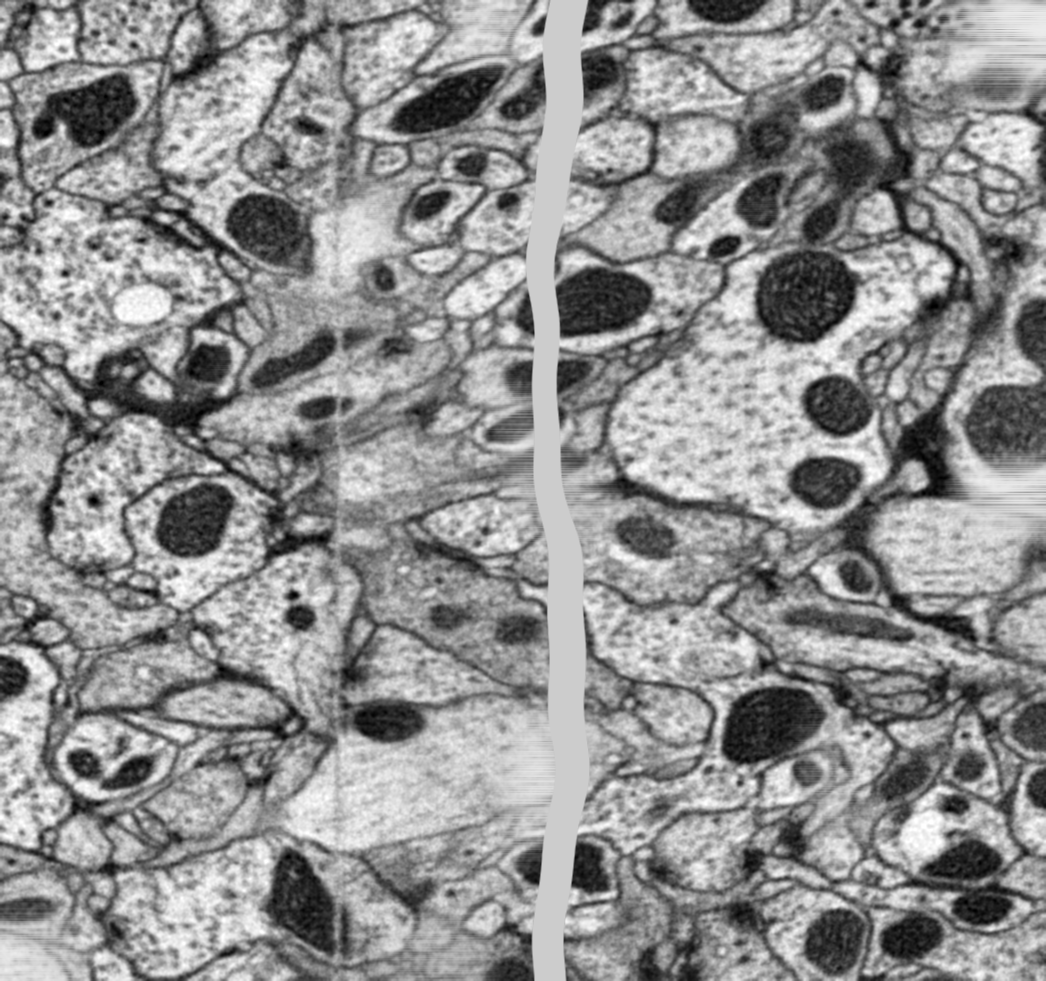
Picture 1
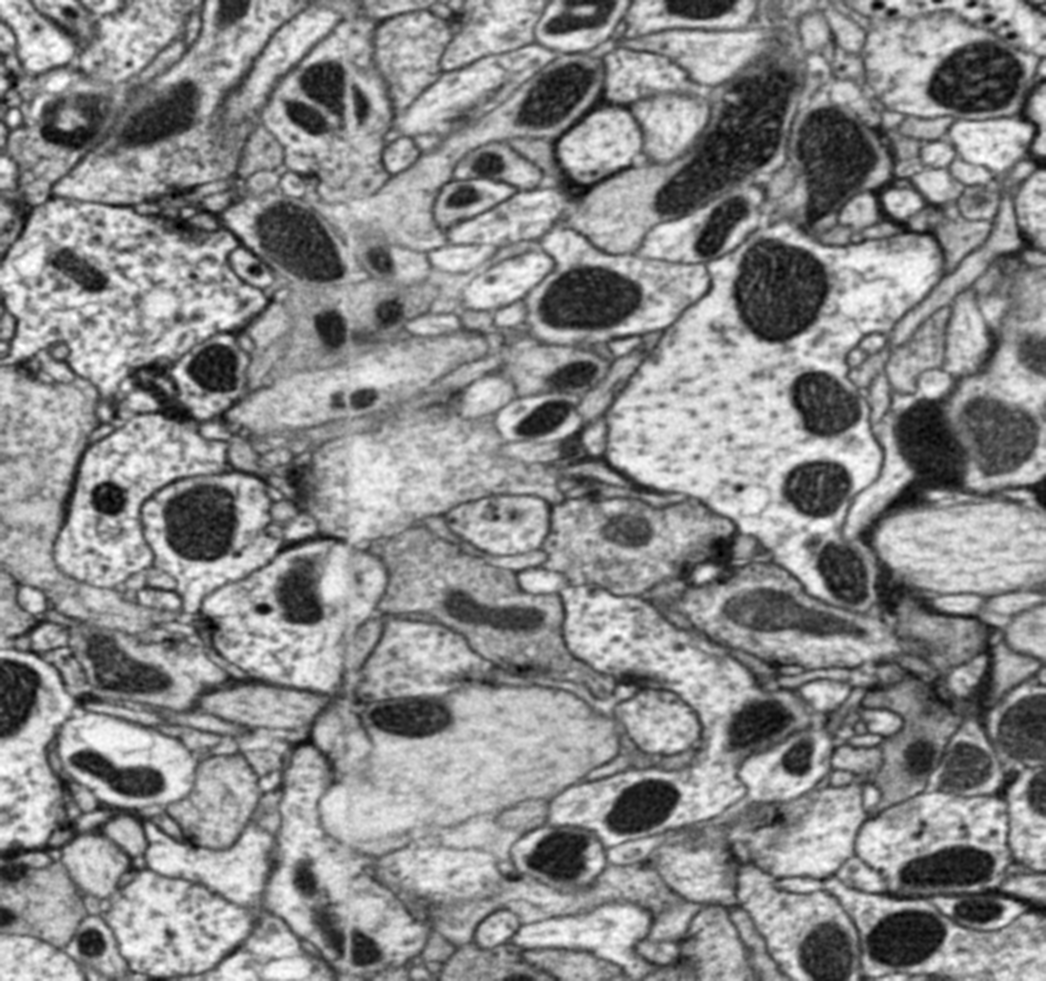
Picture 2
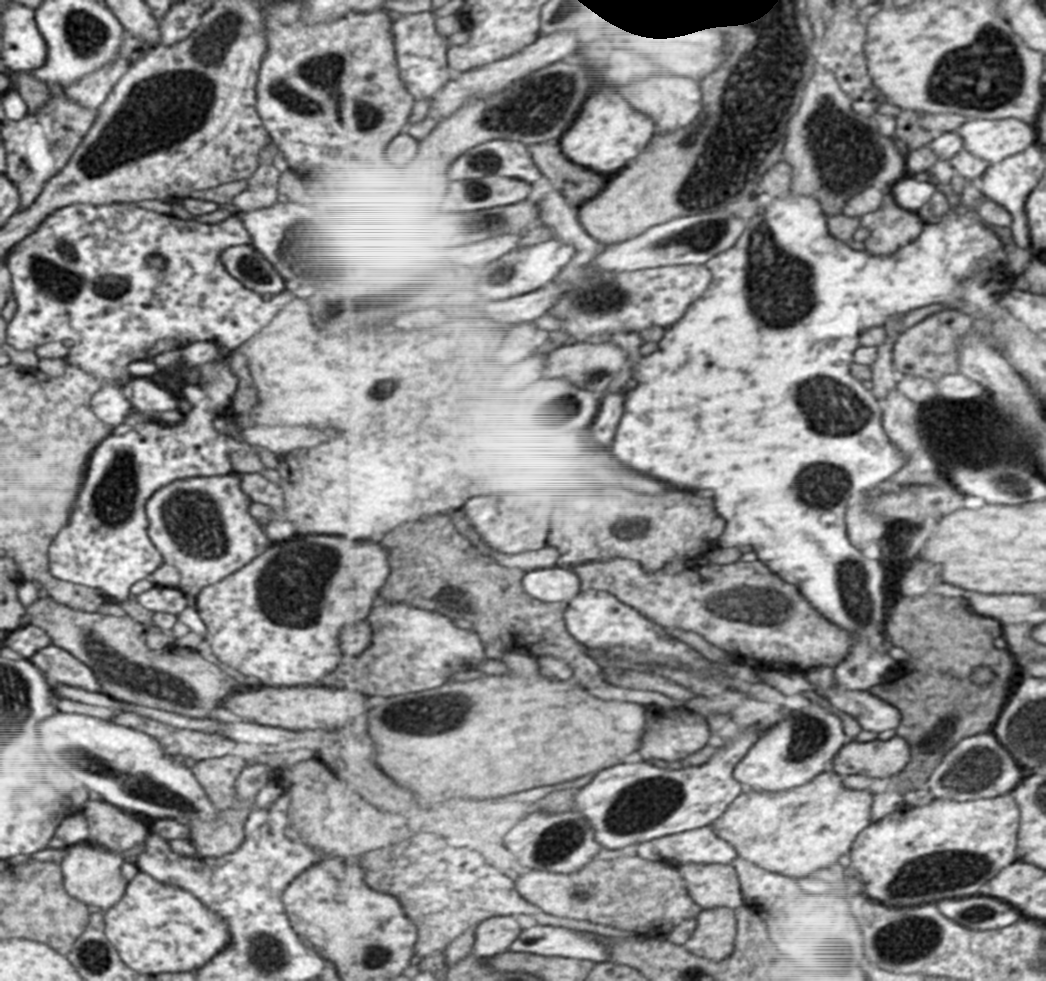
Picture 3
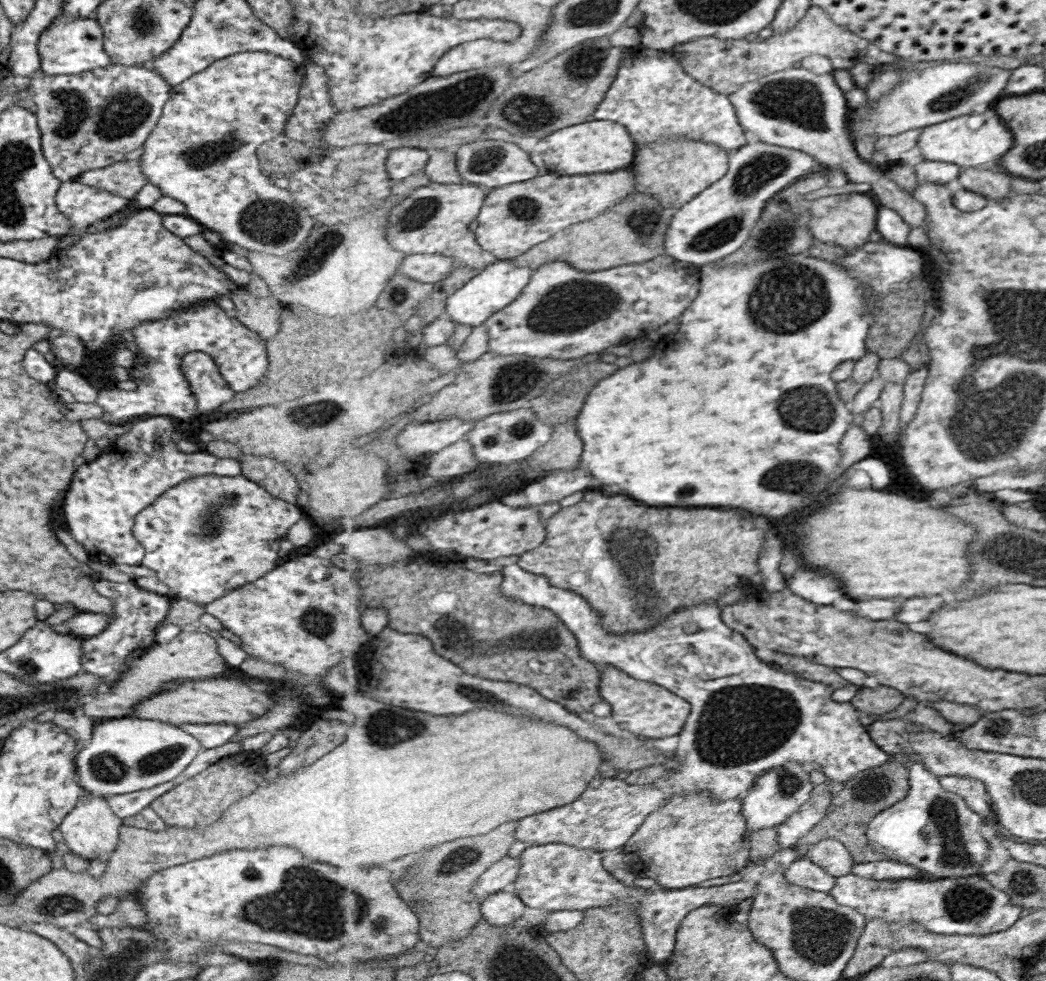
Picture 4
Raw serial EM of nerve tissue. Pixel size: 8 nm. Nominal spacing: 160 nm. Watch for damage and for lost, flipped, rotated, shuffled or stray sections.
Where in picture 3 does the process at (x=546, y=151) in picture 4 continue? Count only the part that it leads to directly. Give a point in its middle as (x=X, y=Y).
(x=610, y=133)

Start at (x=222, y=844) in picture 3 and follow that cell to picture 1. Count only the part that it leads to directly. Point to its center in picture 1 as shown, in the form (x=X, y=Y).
(x=195, y=806)

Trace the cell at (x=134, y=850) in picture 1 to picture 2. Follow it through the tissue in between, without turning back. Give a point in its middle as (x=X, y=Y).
(x=125, y=830)

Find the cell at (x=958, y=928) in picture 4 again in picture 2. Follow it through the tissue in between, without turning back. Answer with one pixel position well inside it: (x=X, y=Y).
(x=991, y=910)

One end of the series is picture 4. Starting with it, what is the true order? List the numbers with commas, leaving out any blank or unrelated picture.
4, 1, 2, 3

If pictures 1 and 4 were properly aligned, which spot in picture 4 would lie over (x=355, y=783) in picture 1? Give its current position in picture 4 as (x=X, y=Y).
(x=366, y=783)

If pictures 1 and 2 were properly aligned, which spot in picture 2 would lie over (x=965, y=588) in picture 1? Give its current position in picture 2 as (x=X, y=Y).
(x=947, y=588)

